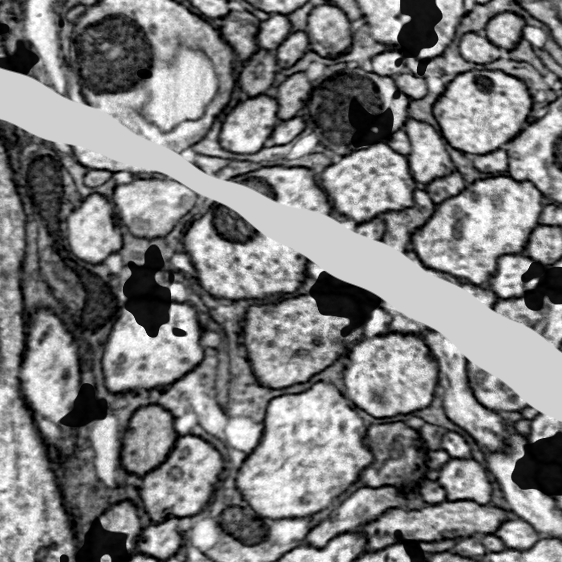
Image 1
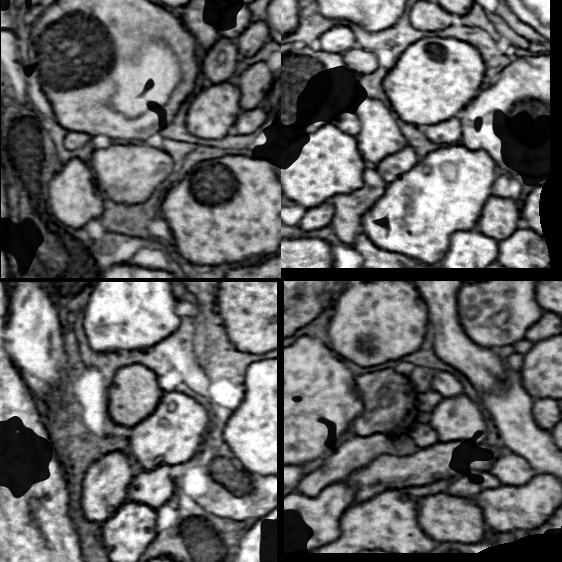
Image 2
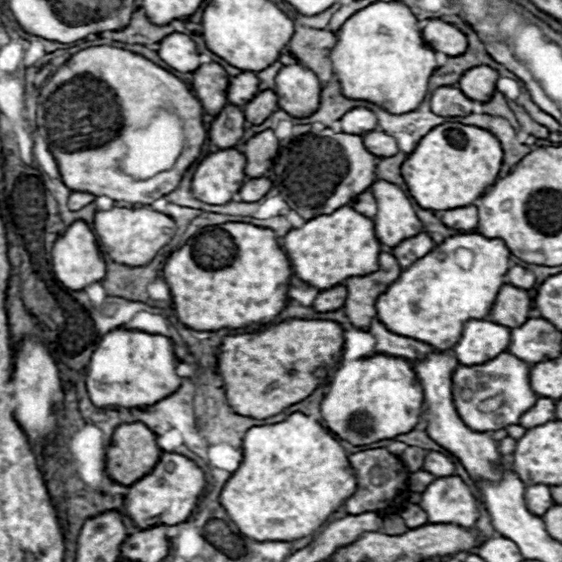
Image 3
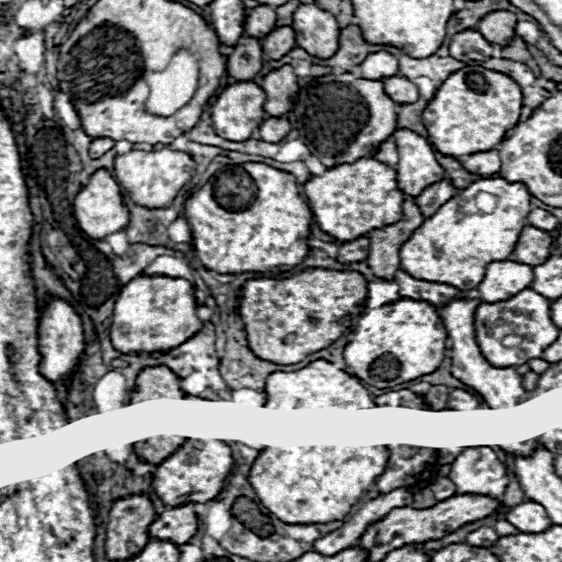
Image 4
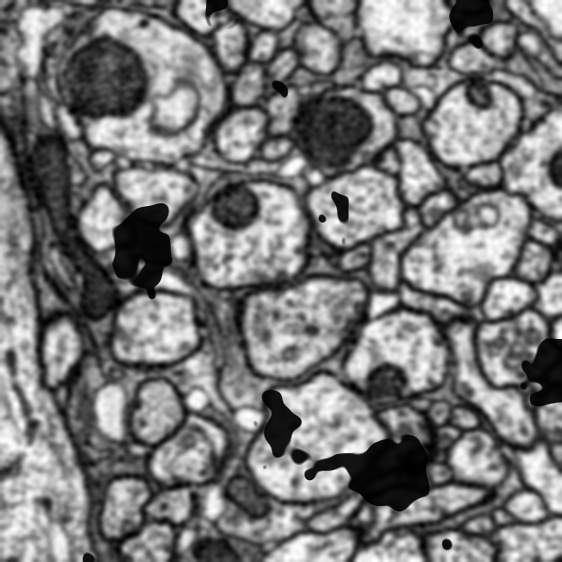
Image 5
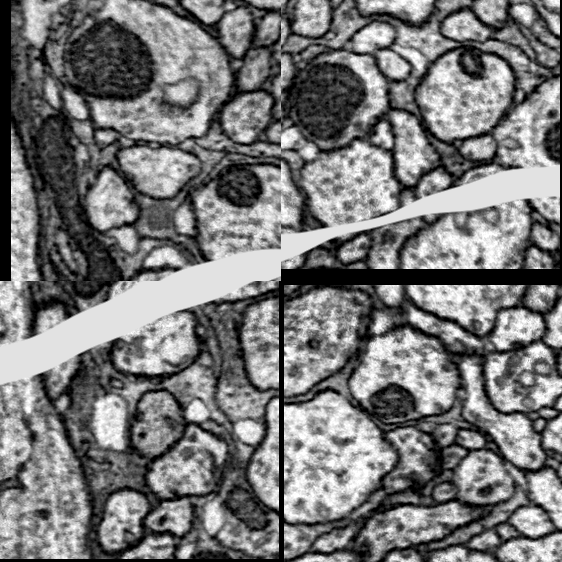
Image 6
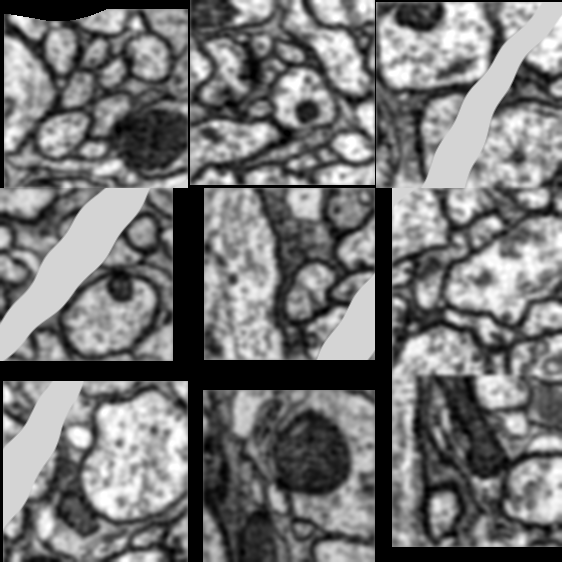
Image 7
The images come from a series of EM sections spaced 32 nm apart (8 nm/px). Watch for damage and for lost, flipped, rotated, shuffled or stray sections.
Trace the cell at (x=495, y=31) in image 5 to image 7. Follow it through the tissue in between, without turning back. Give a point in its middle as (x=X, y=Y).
(x=145, y=232)

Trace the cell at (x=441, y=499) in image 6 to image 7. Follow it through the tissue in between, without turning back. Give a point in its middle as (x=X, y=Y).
(x=262, y=109)

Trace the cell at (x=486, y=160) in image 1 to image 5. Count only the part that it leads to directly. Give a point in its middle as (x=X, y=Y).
(x=485, y=175)

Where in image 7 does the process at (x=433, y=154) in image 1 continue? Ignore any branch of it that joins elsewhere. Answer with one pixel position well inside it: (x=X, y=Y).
(x=466, y=199)

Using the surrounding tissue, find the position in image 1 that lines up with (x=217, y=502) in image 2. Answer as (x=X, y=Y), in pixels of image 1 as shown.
(x=226, y=553)

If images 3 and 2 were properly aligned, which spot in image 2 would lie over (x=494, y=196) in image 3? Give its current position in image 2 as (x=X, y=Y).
(x=476, y=108)

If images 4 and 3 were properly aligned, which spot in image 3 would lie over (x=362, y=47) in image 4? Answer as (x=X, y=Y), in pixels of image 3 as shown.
(x=342, y=102)

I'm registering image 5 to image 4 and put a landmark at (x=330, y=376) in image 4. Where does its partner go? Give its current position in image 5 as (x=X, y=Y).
(x=332, y=389)

